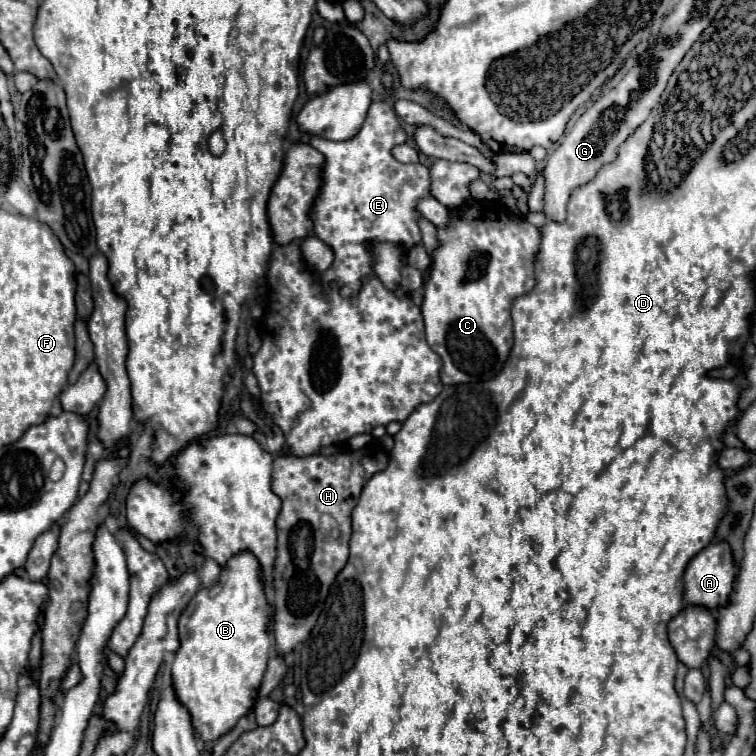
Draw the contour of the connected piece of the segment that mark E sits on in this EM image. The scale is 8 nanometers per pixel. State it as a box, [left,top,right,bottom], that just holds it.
[310,101,430,297]

